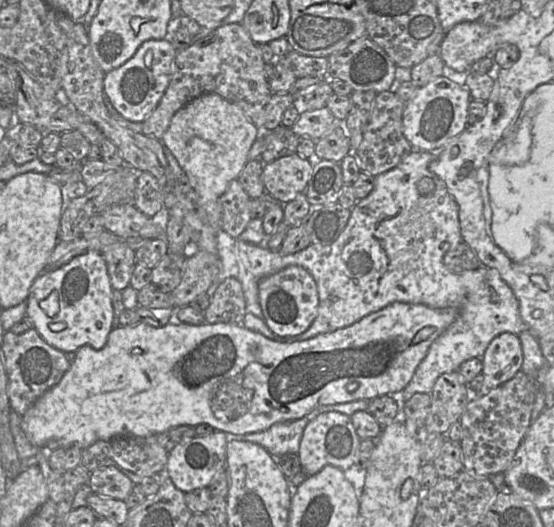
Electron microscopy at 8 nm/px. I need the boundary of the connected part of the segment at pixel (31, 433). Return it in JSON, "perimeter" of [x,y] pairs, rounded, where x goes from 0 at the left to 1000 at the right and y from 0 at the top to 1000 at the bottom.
{"perimeter":[[[711,573],[655,602],[628,620],[532,649],[495,647],[469,632],[442,622],[439,617],[415,613],[341,617],[310,609],[287,620],[276,620],[260,611],[253,611],[244,619],[215,619],[202,624],[193,651],[184,662],[171,664],[164,657],[153,655],[132,674],[125,674],[128,681],[125,700],[101,732],[81,744],[43,784],[38,810],[52,839],[65,848],[78,850],[87,839],[99,837],[105,848],[139,846],[148,854],[175,837],[197,837],[209,829],[227,827],[264,829],[285,825],[327,806],[375,805],[386,816],[421,825],[469,820],[484,814],[496,803],[542,795],[581,769],[617,767],[643,759],[670,759],[729,740],[740,727],[755,694],[769,677],[782,649],[821,609],[825,598],[827,590],[816,584],[791,586],[765,577]]]}

